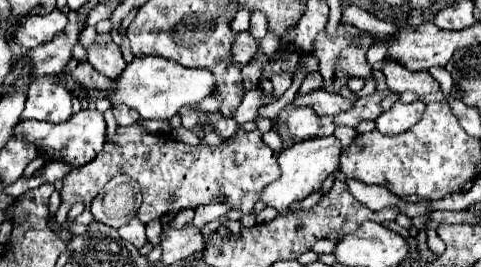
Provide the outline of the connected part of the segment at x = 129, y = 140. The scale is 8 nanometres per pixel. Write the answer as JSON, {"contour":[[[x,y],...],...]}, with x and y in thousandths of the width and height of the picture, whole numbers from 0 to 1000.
{"contour":[[[285,461],[268,476],[243,476],[239,506],[218,528],[214,566],[193,618],[156,633],[133,663],[116,828],[131,835],[156,760],[187,764],[218,689],[243,655],[268,655],[293,693],[297,760],[285,805],[293,835],[310,835],[343,813],[356,790],[405,783],[410,768],[451,753],[455,723],[472,738],[472,760],[484,768],[484,783],[501,790],[505,805],[522,798],[543,715],[584,655],[584,633],[576,610],[576,573],[547,536],[543,491],[493,491],[472,543],[455,551],[397,551],[360,521],[356,506],[310,498]]]}

